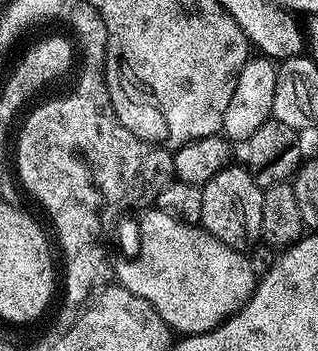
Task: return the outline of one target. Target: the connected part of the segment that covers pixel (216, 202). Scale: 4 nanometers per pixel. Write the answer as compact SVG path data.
M243 165L221 169L202 188L202 217L199 226L235 251L247 252L261 242L262 197L264 192Z

